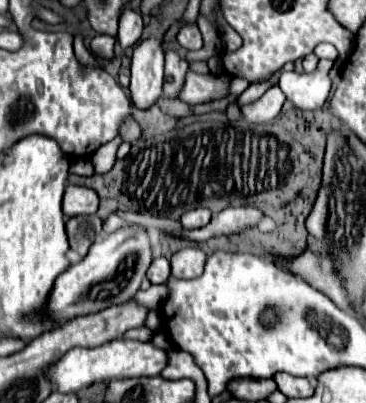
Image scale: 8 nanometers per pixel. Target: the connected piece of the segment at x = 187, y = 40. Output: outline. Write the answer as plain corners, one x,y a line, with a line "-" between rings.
181,27
177,33
177,41
189,51
197,51
203,47
203,37
197,27

